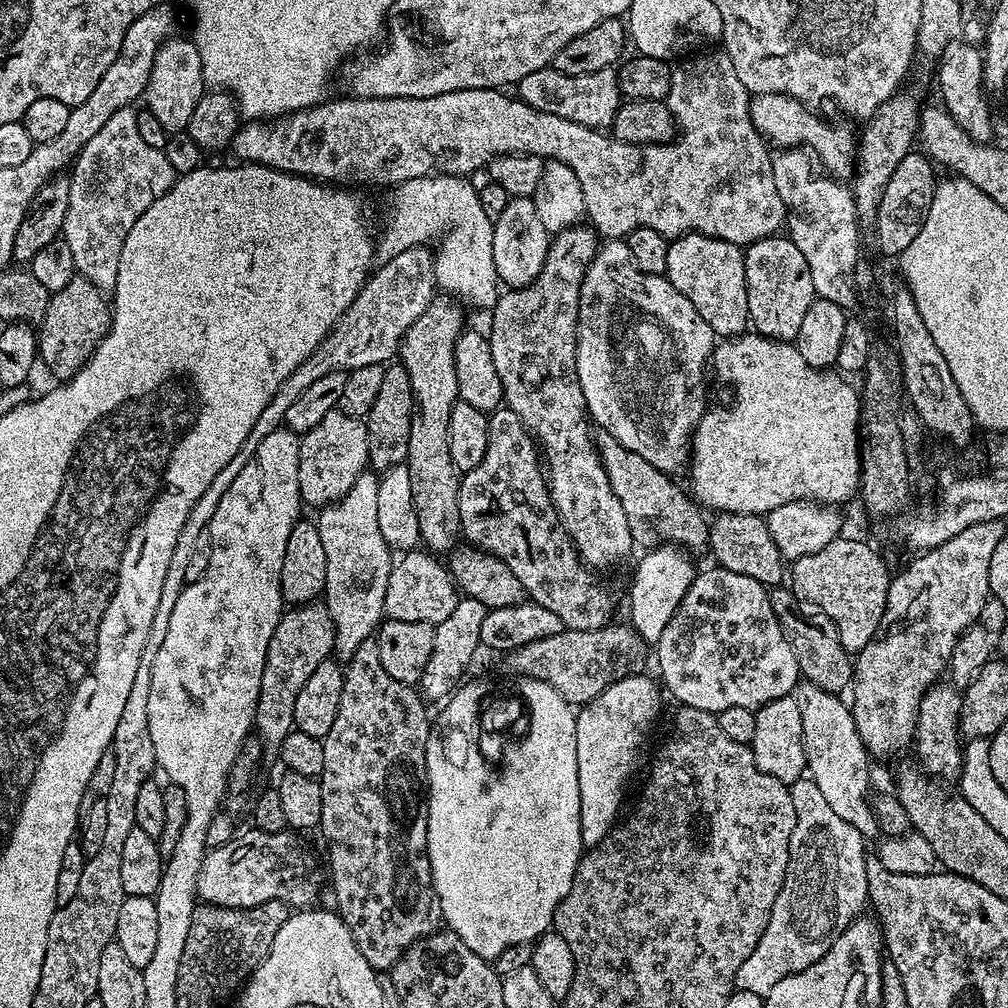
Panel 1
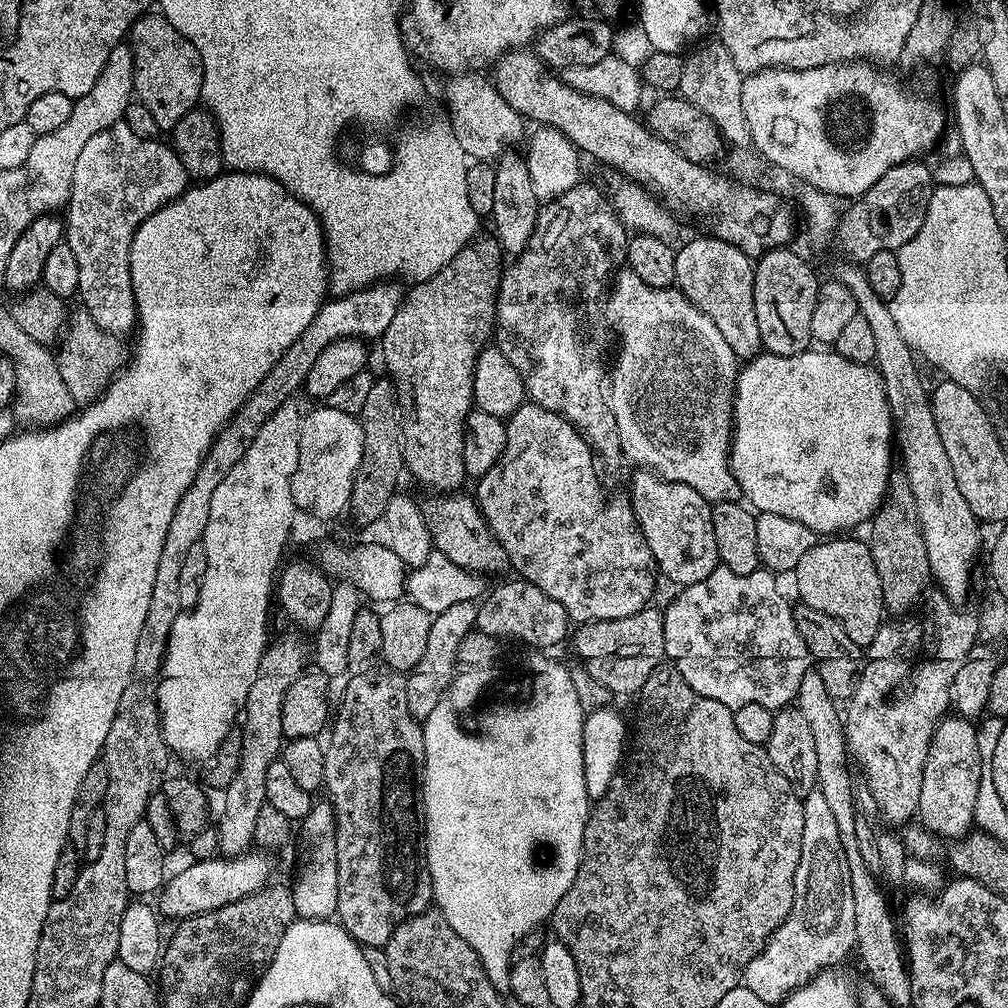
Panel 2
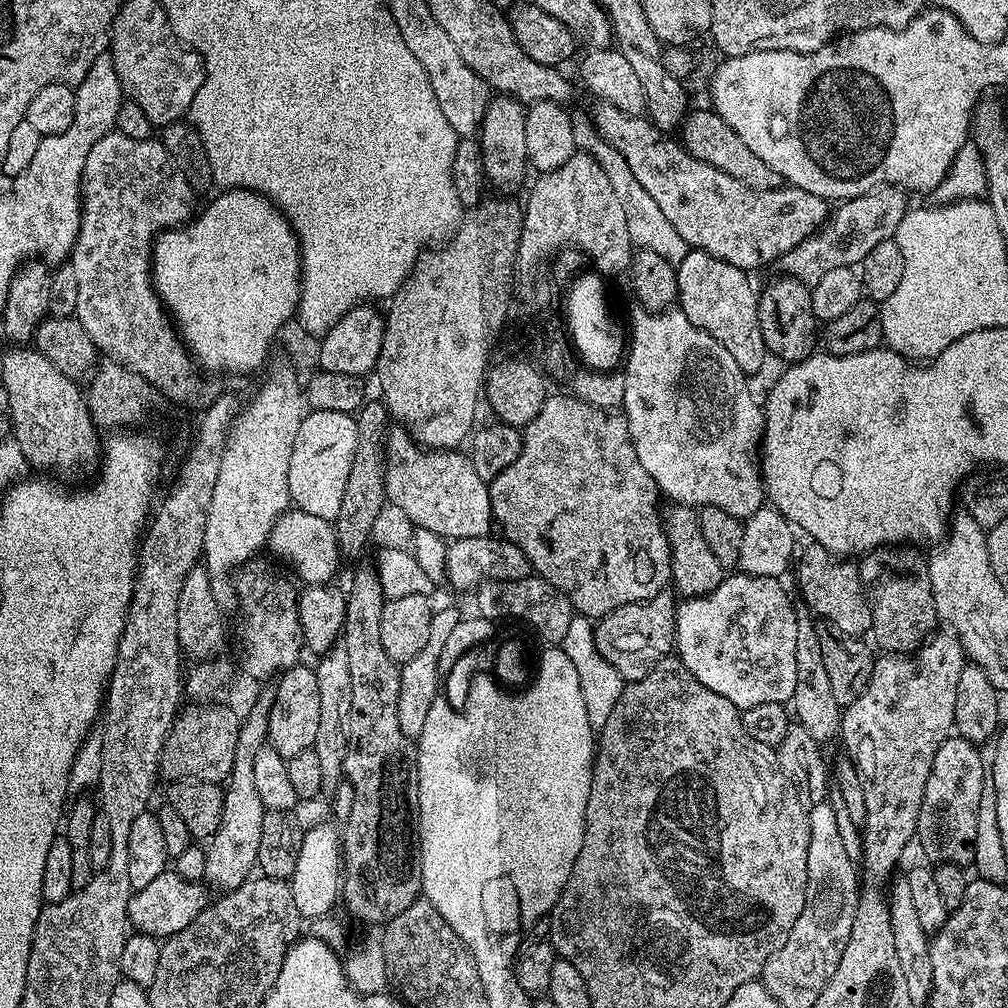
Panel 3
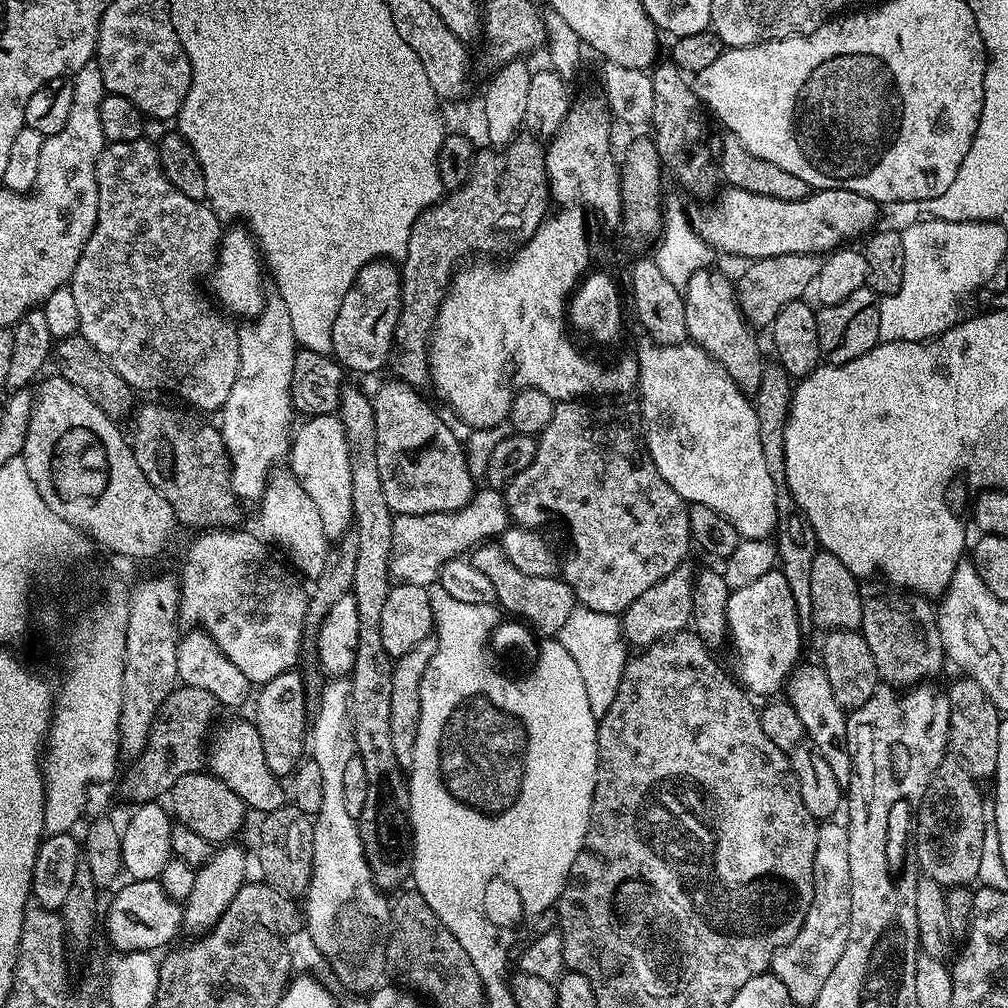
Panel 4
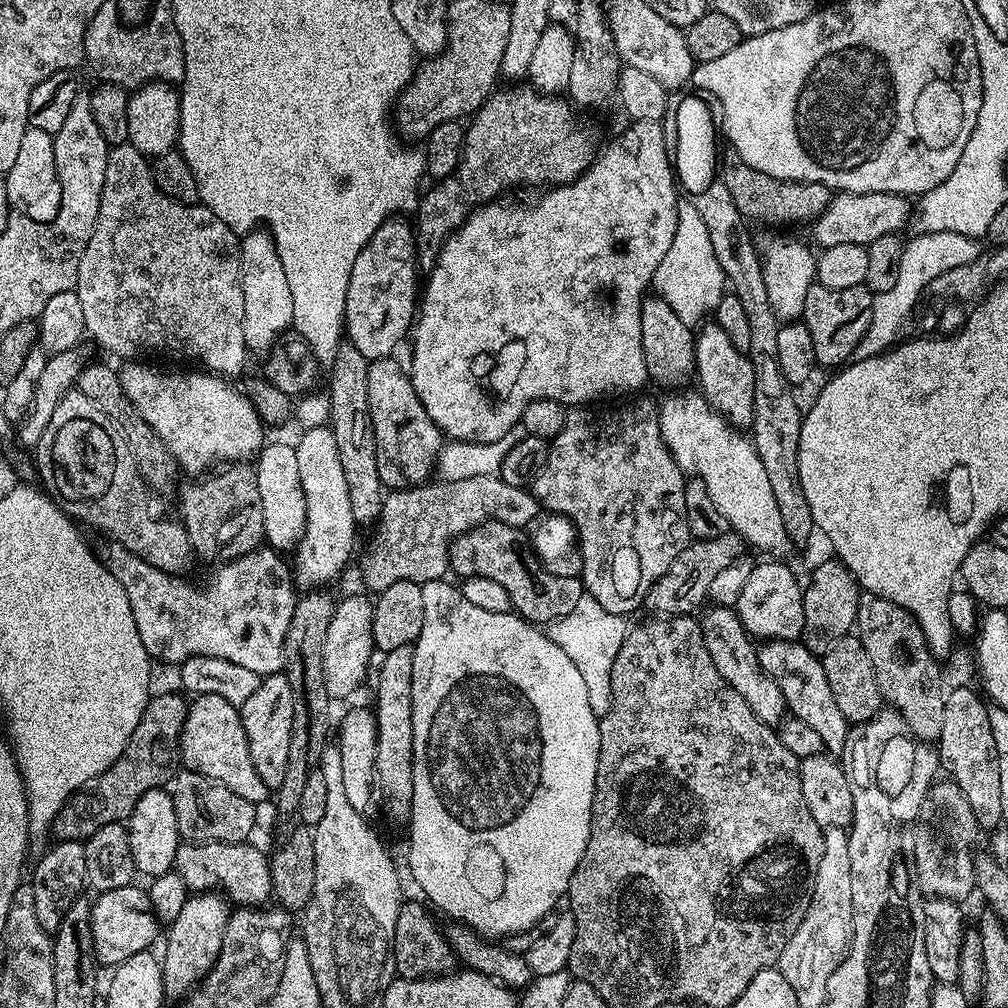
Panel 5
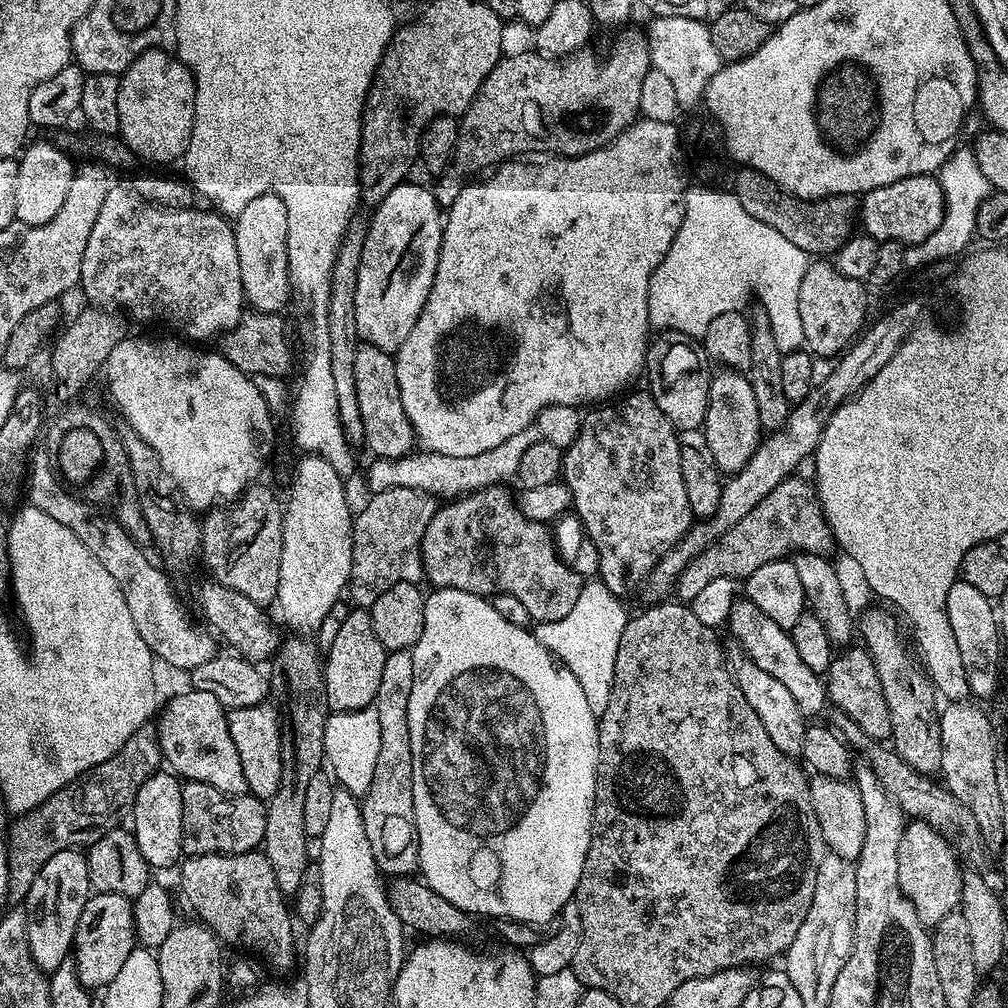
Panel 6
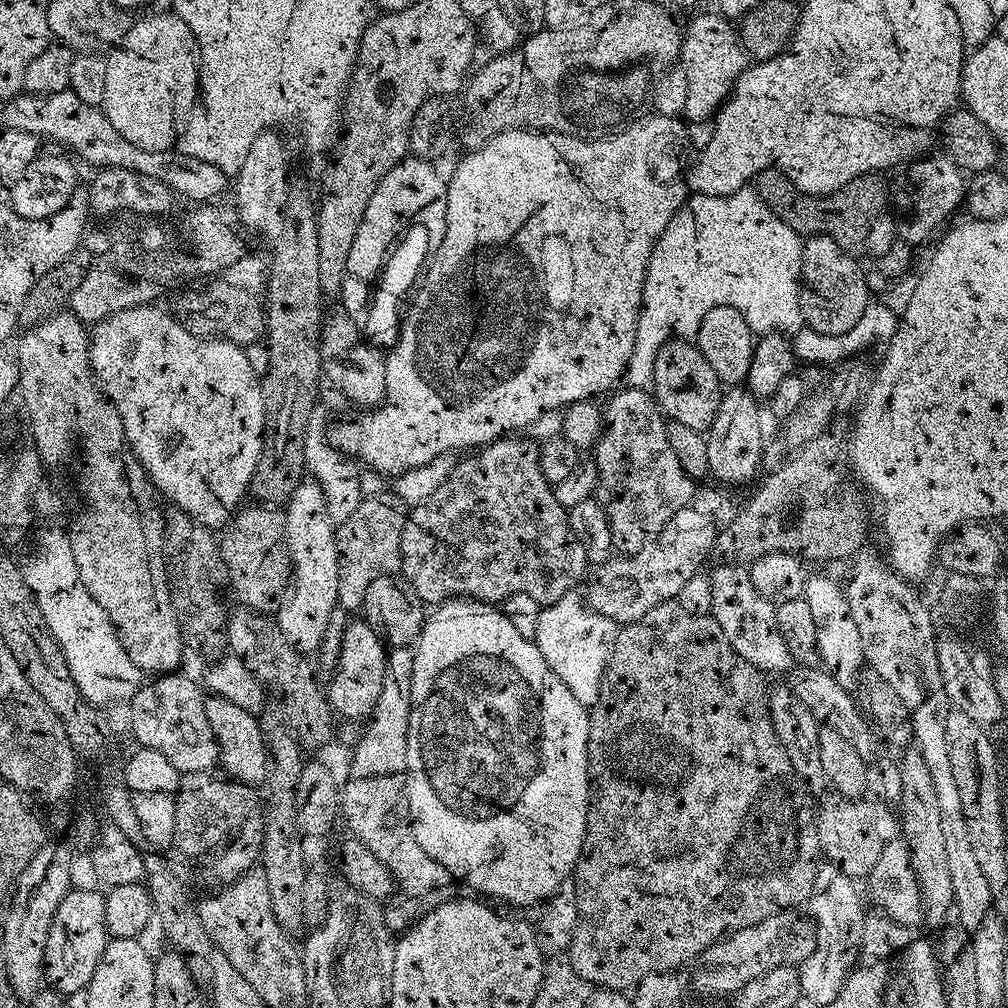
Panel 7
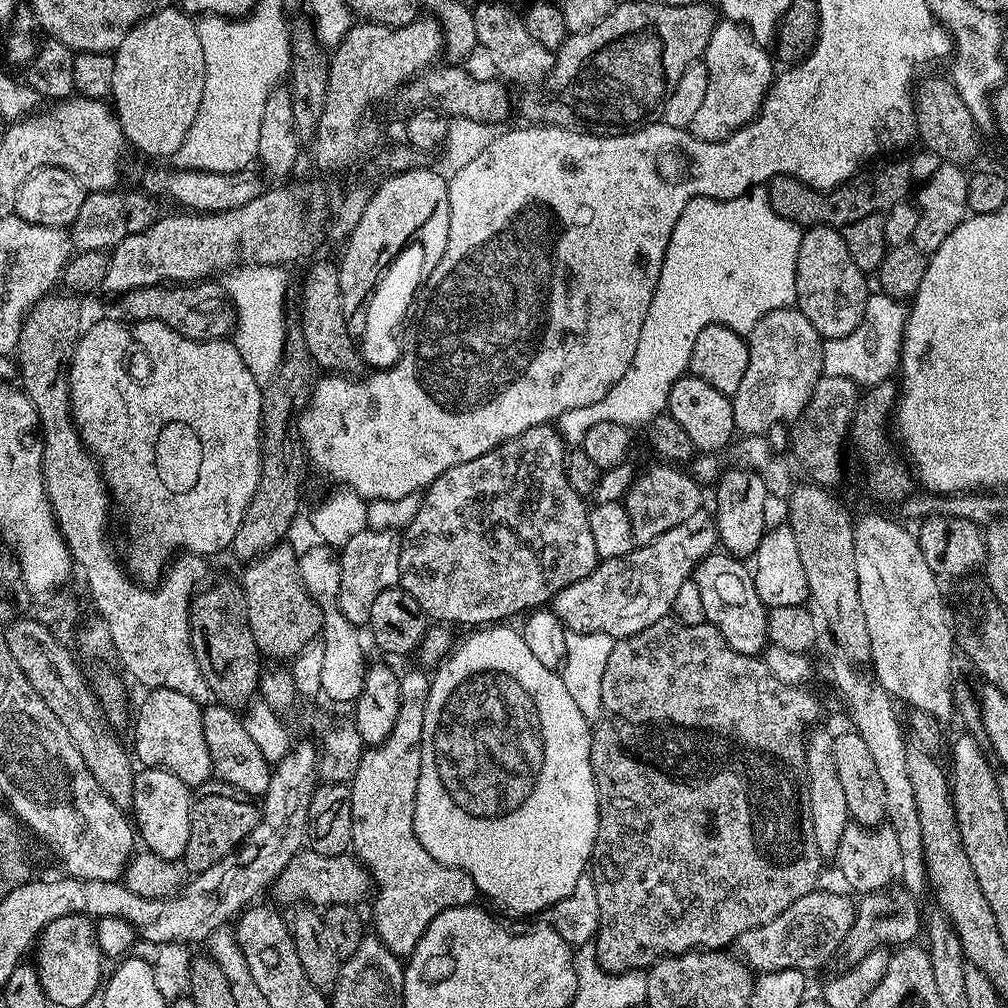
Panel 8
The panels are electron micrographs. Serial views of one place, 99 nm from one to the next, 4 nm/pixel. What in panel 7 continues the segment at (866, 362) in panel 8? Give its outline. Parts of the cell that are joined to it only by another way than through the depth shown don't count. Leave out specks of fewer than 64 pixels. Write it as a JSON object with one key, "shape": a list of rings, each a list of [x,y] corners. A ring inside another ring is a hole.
{"shape":[[[908,272],[903,277],[897,279],[895,284],[888,292],[884,293],[880,300],[871,299],[866,310],[863,311],[862,318],[855,324],[854,330],[848,330],[846,334],[824,335],[818,334],[812,328],[804,326],[793,335],[793,355],[797,361],[802,360],[806,364],[836,364],[838,366],[870,347],[872,347],[880,337],[891,338],[896,333],[907,306],[910,306],[911,296],[915,293],[920,277],[917,273]]]}

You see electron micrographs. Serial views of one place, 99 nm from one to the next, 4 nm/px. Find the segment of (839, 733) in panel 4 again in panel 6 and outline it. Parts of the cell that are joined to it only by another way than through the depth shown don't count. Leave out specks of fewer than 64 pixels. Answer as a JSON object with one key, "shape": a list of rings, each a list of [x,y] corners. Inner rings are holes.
{"shape":[[[746,598],[737,599],[736,604],[730,610],[726,628],[727,631],[732,631],[731,639],[740,644],[745,654],[753,660],[754,665],[761,670],[766,670],[766,673],[773,675],[774,678],[778,678],[778,681],[790,690],[805,717],[816,718],[812,716],[818,715],[823,710],[824,704],[829,703],[826,684],[821,673],[810,670],[810,666],[802,662],[798,650],[794,647],[791,631],[778,626],[774,618],[762,614],[762,610],[754,606],[754,602]]]}

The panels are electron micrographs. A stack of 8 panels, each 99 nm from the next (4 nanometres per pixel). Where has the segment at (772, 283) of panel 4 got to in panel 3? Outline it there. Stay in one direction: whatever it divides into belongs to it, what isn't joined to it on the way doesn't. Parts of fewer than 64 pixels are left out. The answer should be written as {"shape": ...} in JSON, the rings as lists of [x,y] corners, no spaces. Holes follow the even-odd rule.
{"shape":[[[885,186],[837,203],[817,232],[798,242],[794,250],[786,250],[786,254],[780,256],[779,271],[811,286],[838,266],[851,268],[863,264],[866,254],[870,254],[870,250],[878,246],[878,242],[886,242],[895,237],[898,224],[902,222],[910,207],[907,198],[909,199],[905,189],[899,186]]]}

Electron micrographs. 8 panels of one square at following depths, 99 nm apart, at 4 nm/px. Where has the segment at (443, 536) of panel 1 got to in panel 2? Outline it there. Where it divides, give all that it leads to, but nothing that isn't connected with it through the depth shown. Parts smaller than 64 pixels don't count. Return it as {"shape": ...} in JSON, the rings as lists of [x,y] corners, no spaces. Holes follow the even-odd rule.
{"shape":[[[481,235],[479,238],[473,239],[472,243],[467,244],[446,266],[442,266],[442,270],[438,270],[438,274],[428,277],[426,280],[419,281],[415,286],[407,289],[404,303],[394,314],[394,319],[390,321],[390,326],[386,326],[382,337],[382,345],[384,344],[384,364],[388,367],[386,372],[387,379],[392,381],[396,388],[396,396],[400,399],[400,415],[402,423],[400,425],[400,435],[404,438],[404,466],[407,475],[413,476],[420,484],[432,488],[436,494],[452,494],[457,491],[456,488],[460,483],[466,480],[464,474],[464,463],[462,462],[462,442],[464,441],[464,427],[466,426],[466,418],[469,412],[473,411],[472,403],[472,387],[474,386],[474,366],[478,354],[493,339],[494,329],[496,326],[496,295],[500,289],[500,278],[502,275],[502,263],[500,264],[500,256],[502,257],[502,249],[500,243],[491,235]]]}

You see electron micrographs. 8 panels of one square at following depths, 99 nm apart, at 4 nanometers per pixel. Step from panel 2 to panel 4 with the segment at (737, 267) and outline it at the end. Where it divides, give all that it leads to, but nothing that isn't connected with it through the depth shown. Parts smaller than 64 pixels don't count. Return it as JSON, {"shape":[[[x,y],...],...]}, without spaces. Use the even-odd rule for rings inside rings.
{"shape":[[[711,267],[698,270],[682,289],[688,340],[708,351],[744,393],[755,394],[766,367],[766,361],[760,357],[760,344],[756,341],[757,333],[744,319],[736,304],[733,281],[727,280],[720,272],[712,271]]]}

